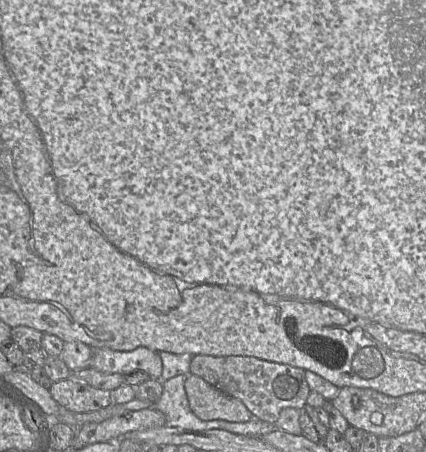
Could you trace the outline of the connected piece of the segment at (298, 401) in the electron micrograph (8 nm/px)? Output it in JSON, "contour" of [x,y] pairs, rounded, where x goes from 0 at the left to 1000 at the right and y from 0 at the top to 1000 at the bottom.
{"contour":[[[455,785],[446,825],[462,830],[523,869],[570,889],[594,925],[646,938],[667,903],[707,905],[721,894],[728,858],[716,819],[585,788]]]}

